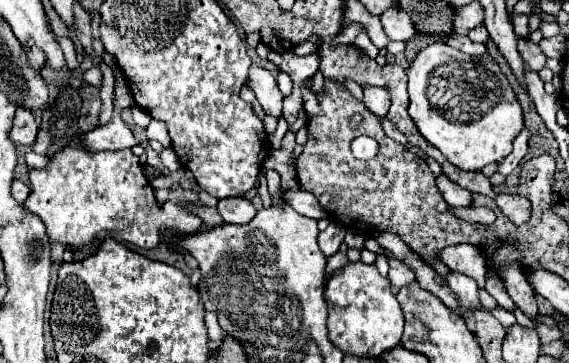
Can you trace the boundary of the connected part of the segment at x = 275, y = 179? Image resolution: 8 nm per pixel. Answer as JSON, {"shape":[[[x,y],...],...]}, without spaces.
{"shape":[[[267,170],[265,176],[267,176],[267,184],[269,184],[269,192],[271,192],[273,204],[281,204],[283,198],[281,198],[281,194],[279,194],[279,182],[281,182],[279,174],[277,174],[275,170]]]}

